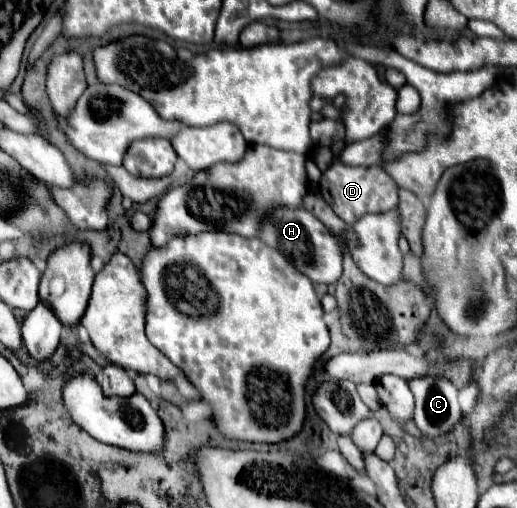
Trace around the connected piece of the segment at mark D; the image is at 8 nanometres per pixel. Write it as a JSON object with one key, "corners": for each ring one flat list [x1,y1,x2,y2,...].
{"corners":[[335,162,321,178,321,188,329,192,327,202,335,210,335,214,347,224,355,224,361,216,371,212,385,212,397,206,397,184,381,166,373,168,361,168,361,166,347,166,341,162]]}

